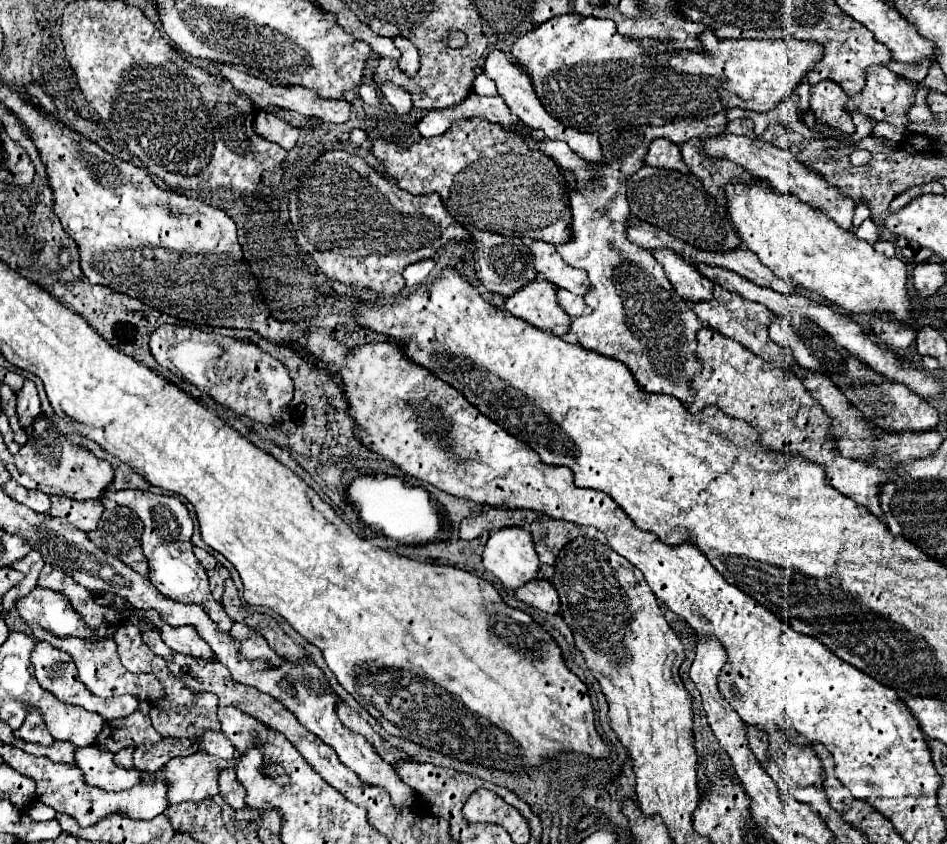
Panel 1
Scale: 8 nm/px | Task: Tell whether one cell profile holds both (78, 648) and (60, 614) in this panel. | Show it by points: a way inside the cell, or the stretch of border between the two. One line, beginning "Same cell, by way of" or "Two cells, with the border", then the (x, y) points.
Two cells, with the border (28, 624), (39, 625), (42, 629), (52, 633), (53, 636), (56, 635), (56, 637), (61, 638), (77, 637), (88, 641), (102, 640), (103, 638)

